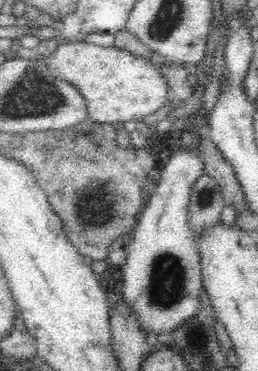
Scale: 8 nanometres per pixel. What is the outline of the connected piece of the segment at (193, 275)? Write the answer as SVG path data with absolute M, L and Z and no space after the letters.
M178 151L172 155L168 165L164 167L162 179L150 197L148 205L142 211L142 217L138 219L136 229L132 231L132 241L126 247L126 261L122 267L122 303L126 309L130 309L132 319L138 323L138 329L144 335L162 335L172 333L174 329L182 327L186 321L192 321L200 307L202 307L202 291L204 291L204 279L202 279L202 265L200 265L200 251L198 251L198 235L190 225L190 193L196 179L204 173L204 165L200 161L200 155L194 155L190 151Z

